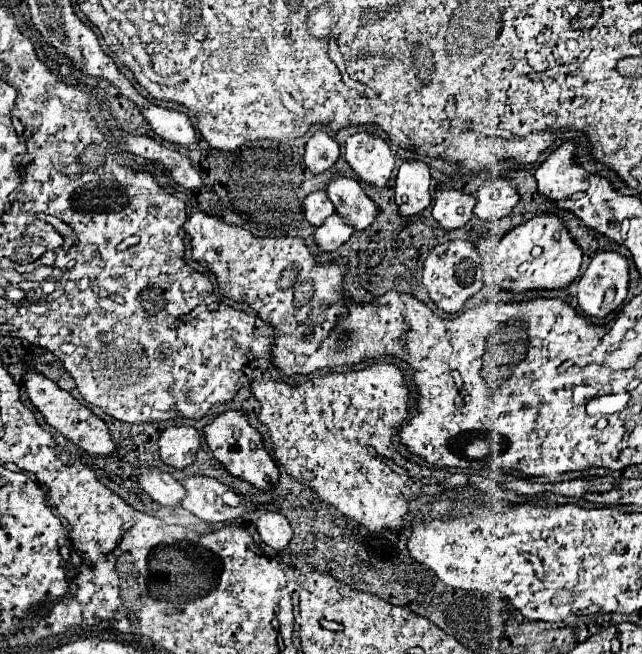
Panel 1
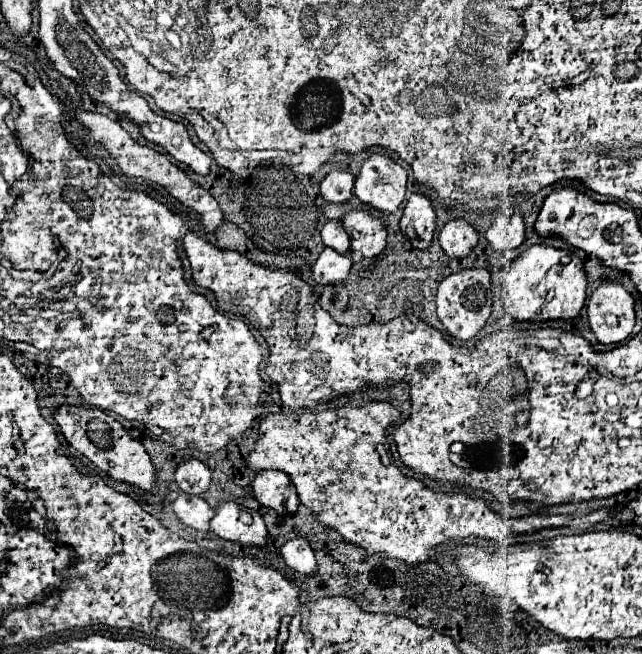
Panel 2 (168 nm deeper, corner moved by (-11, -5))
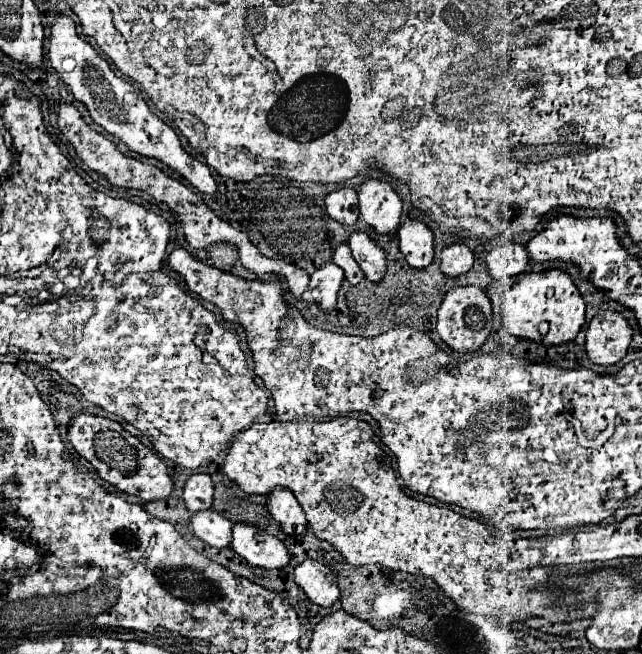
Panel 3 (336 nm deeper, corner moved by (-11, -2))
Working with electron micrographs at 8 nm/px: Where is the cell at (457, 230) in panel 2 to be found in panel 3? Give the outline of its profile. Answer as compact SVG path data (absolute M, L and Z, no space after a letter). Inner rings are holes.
M451 243L441 251L441 271L445 275L461 275L473 265L473 251L465 243Z

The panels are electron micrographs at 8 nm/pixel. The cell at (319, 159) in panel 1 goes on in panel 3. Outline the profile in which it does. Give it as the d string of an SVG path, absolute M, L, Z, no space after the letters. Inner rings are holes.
M339 187L331 193L327 193L325 207L333 219L341 221L343 225L353 225L359 217L357 191L353 187Z

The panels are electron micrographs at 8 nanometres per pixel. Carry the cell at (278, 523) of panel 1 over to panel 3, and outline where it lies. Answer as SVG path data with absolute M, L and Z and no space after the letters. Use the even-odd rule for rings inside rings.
M309 557L295 565L293 577L295 583L307 593L307 597L321 607L331 607L339 599L335 575L325 563L319 563Z

